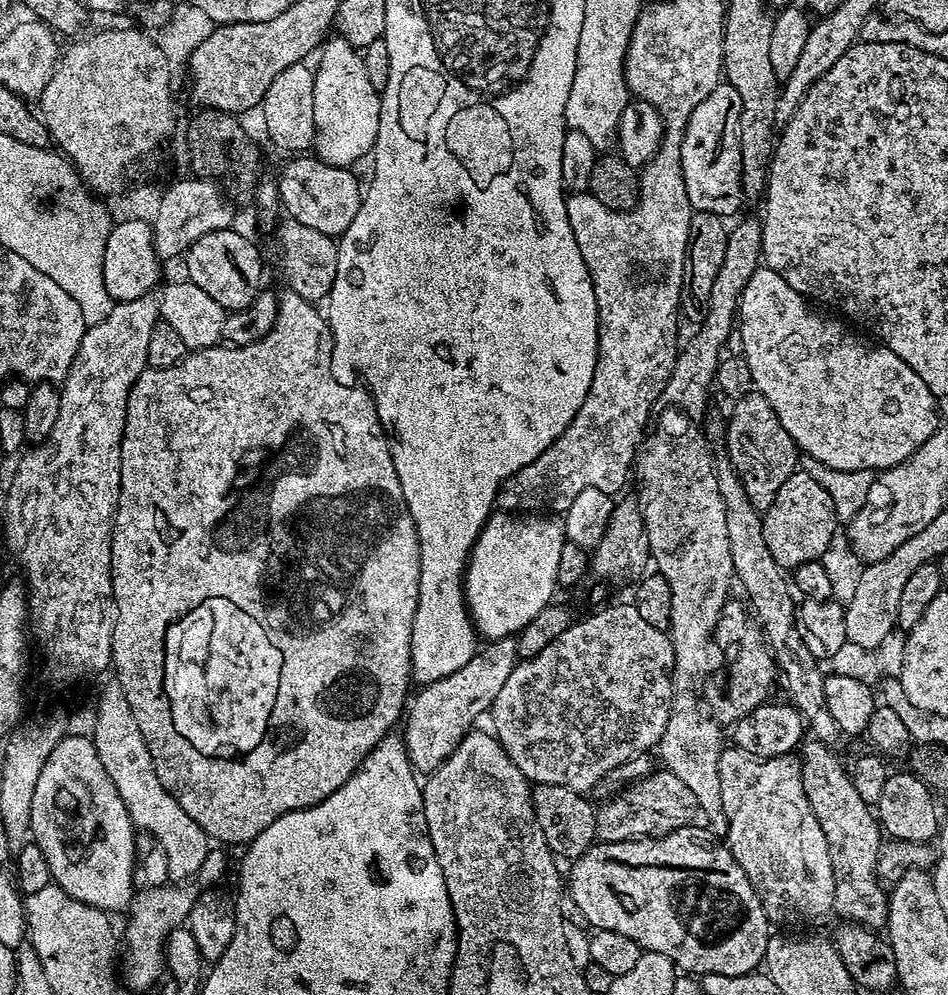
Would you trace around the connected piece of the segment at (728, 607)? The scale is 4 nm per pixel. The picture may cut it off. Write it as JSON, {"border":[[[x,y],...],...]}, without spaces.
{"border":[[[729,598],[724,603],[722,614],[716,623],[715,643],[724,651],[724,660],[728,663],[728,677],[724,680],[724,689],[709,698],[711,715],[717,724],[731,726],[737,720],[746,718],[750,710],[758,710],[758,706],[769,703],[772,687],[777,687],[778,673],[776,659],[764,638],[760,625],[753,613],[746,607],[743,599]]]}

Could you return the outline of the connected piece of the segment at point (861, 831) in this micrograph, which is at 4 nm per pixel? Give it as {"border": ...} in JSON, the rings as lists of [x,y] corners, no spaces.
{"border":[[[812,738],[798,752],[802,790],[806,790],[810,810],[814,810],[818,826],[822,826],[822,834],[826,834],[826,846],[830,846],[830,866],[834,866],[836,879],[832,906],[841,921],[880,930],[885,927],[888,918],[888,892],[876,872],[882,843],[880,821],[870,805],[862,802],[858,790],[854,790],[846,764],[832,751],[829,745]]]}

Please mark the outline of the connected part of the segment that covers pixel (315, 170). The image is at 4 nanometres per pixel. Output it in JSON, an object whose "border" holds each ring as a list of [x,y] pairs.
{"border":[[[310,154],[297,156],[300,157],[290,161],[277,179],[283,211],[289,219],[309,226],[318,233],[333,238],[342,236],[354,220],[363,200],[362,184],[359,184],[349,167],[334,167]]]}

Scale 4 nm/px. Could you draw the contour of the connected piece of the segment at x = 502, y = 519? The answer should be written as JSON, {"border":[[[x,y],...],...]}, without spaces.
{"border":[[[496,510],[488,517],[487,522],[482,526],[478,538],[474,542],[472,552],[468,556],[468,567],[464,570],[464,603],[468,605],[468,614],[472,617],[472,627],[485,641],[501,640],[507,636],[515,637],[530,622],[530,618],[538,615],[548,604],[553,603],[555,592],[558,592],[556,579],[558,578],[558,561],[562,555],[562,546],[566,542],[564,534],[564,521],[552,514],[521,514],[516,510]]]}

